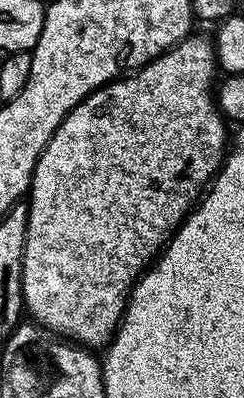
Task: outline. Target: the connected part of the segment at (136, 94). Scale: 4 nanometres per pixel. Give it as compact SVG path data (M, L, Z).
M192 33L186 39L182 39L176 47L156 57L153 62L144 63L134 73L96 89L67 114L65 121L61 121L57 133L53 133L49 145L45 145L35 166L35 172L31 175L31 190L27 203L29 225L23 254L23 306L26 314L40 327L88 349L103 349L111 342L111 336L123 320L123 312L127 310L127 298L130 297L135 282L159 258L168 241L175 236L175 230L183 224L191 208L199 202L209 184L218 175L219 168L223 166L223 160L228 154L228 124L219 114L217 95L213 90L216 83L215 44L208 36L206 39L203 35Z

